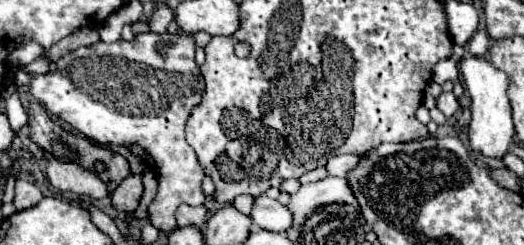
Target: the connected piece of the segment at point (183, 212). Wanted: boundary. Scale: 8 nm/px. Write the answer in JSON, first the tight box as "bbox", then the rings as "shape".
{"bbox":[176,204,208,226],"shape":[[[182,204],[176,210],[176,220],[178,226],[202,226],[208,218],[206,218],[206,208],[204,206],[190,206],[190,204]]]}

